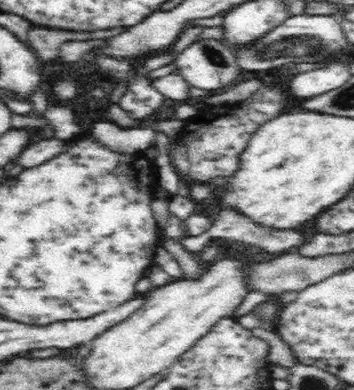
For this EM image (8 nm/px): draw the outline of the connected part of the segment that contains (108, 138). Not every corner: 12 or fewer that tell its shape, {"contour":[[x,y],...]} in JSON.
{"contour":[[97,122],[93,136],[117,152],[153,144],[153,128],[123,130]]}

